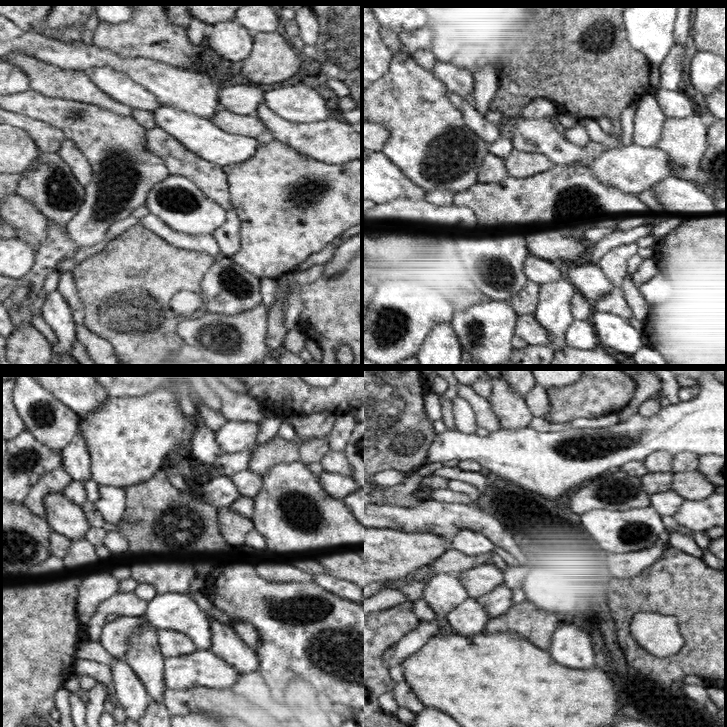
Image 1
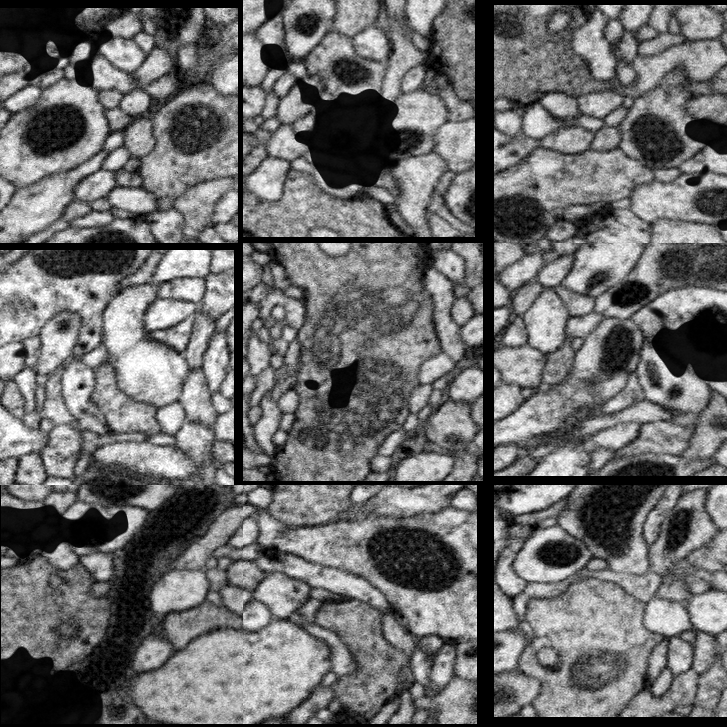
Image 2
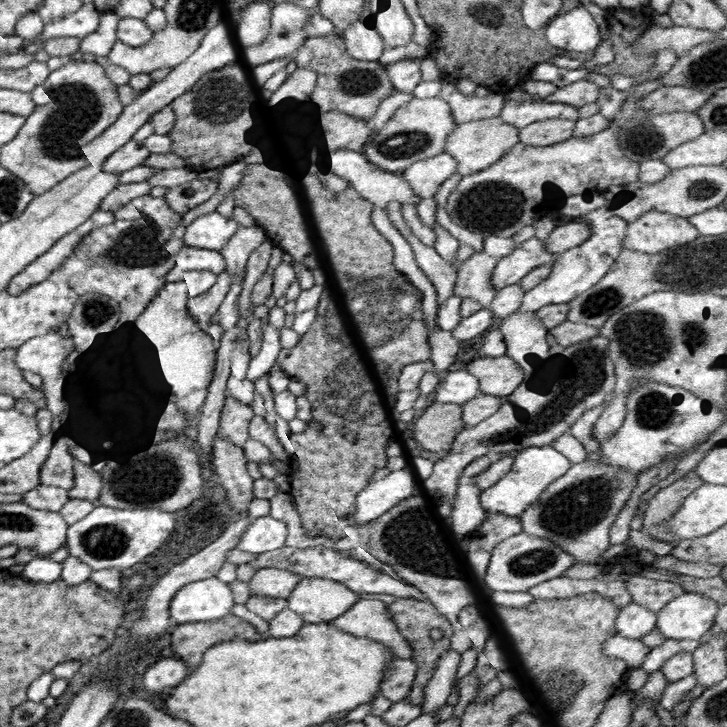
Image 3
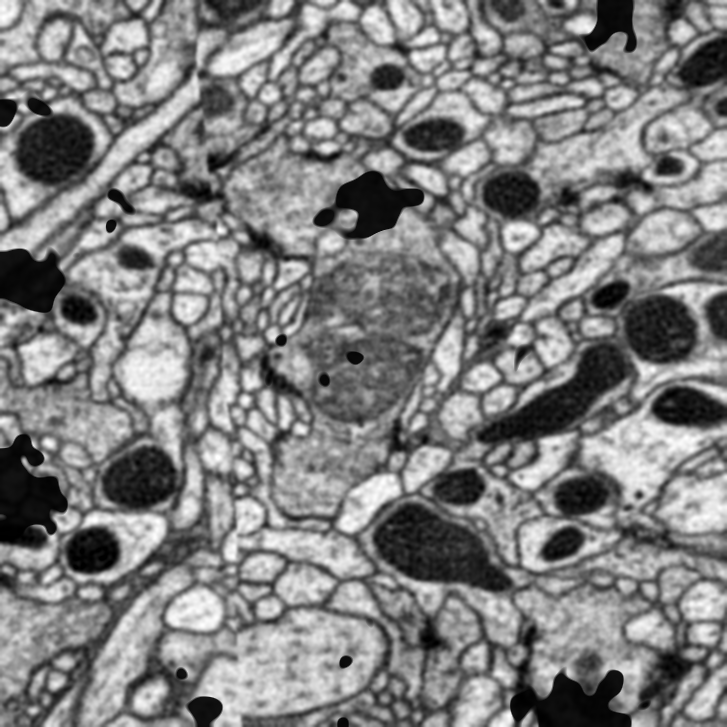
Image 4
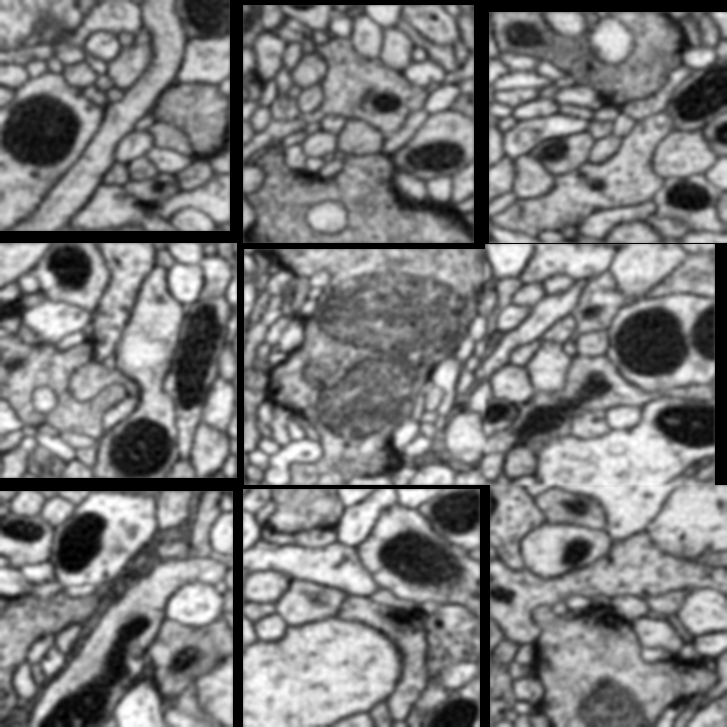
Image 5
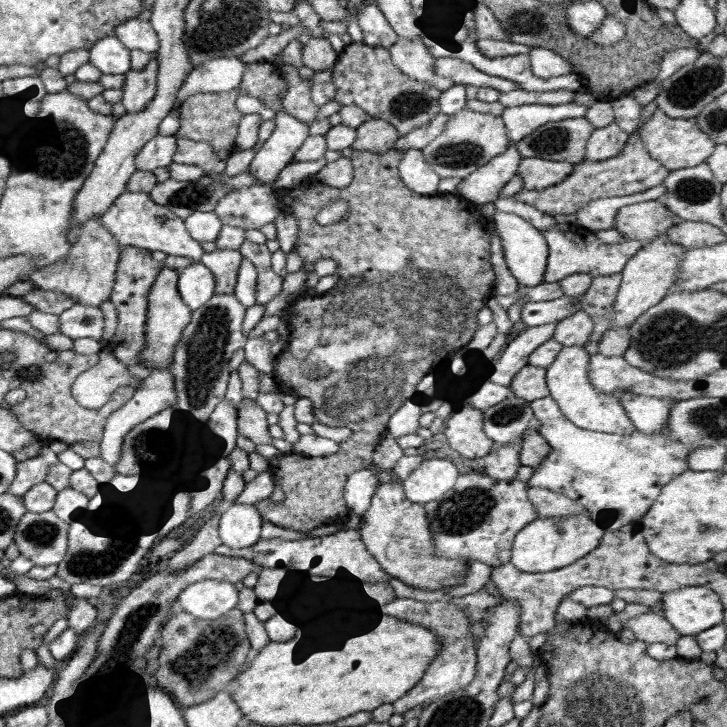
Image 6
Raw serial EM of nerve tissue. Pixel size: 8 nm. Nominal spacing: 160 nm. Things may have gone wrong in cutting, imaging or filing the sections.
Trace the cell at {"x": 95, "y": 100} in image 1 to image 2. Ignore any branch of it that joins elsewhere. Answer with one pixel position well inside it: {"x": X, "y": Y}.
{"x": 665, "y": 437}

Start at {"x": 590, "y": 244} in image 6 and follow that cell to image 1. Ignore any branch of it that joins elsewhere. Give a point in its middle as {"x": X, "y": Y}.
{"x": 591, "y": 281}

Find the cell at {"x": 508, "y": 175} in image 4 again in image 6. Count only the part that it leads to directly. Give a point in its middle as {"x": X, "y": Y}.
{"x": 634, "y": 171}

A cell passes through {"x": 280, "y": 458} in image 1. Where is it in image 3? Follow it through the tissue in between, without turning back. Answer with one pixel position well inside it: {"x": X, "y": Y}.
{"x": 195, "y": 4}

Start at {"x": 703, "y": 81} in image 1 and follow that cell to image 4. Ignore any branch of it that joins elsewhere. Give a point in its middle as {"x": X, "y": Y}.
{"x": 376, "y": 25}

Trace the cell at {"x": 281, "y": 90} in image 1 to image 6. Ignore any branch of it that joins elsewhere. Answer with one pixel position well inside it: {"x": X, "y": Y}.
{"x": 434, "y": 478}

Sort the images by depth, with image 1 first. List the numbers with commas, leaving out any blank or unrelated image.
1, 2, 3, 4, 5, 6

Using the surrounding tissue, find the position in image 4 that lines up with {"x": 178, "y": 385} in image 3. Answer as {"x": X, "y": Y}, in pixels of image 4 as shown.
{"x": 160, "y": 397}

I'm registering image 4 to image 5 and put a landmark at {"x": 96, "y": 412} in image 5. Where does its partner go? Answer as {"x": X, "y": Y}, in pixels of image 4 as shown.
{"x": 103, "y": 434}

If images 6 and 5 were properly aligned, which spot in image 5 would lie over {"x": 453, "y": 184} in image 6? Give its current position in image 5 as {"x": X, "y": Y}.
{"x": 442, "y": 188}

